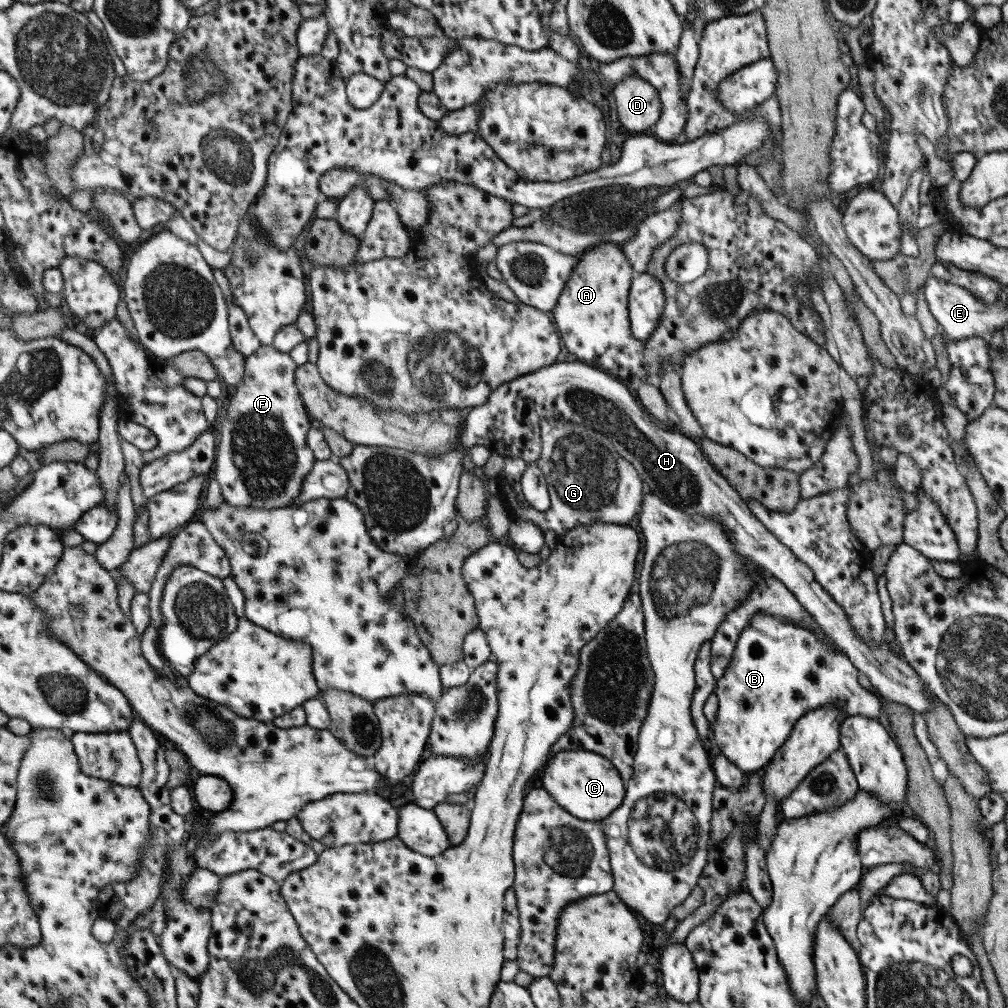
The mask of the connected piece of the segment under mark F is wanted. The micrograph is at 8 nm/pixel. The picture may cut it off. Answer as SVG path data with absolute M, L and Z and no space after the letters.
M260 345L253 354L244 357L243 378L227 404L214 454L213 476L219 484L222 501L231 507L264 510L289 507L311 470L315 460L312 450L306 445L306 434L313 422L294 383L296 367L288 353L279 352L271 345Z

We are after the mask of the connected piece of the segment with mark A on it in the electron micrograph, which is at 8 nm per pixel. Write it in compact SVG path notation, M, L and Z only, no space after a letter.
M609 240L585 249L550 311L561 342L577 360L597 366L632 387L646 376L642 358L645 341L630 335L627 303L634 273L620 250L617 243Z

